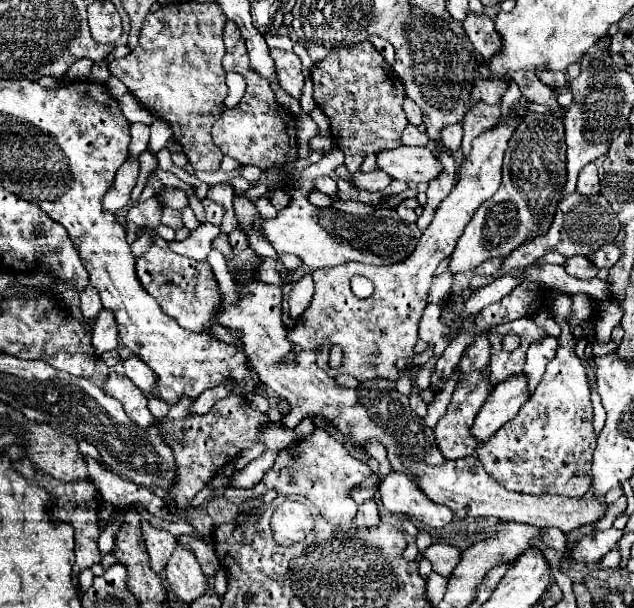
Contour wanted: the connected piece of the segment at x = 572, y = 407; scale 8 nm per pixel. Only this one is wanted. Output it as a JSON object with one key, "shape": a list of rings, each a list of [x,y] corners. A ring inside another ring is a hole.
{"shape":[[[554,291],[554,299],[548,307],[550,307],[552,317],[562,327],[562,335],[558,337],[560,339],[558,353],[552,359],[552,363],[548,363],[542,381],[538,383],[534,395],[526,401],[522,411],[514,419],[510,419],[504,427],[500,427],[500,431],[494,435],[492,441],[480,445],[476,453],[478,453],[480,463],[488,471],[488,475],[492,475],[502,487],[506,487],[510,491],[528,493],[528,495],[584,497],[590,489],[590,483],[592,483],[590,467],[592,467],[592,451],[596,447],[596,435],[592,429],[594,415],[592,415],[592,403],[590,403],[590,389],[586,383],[586,367],[582,365],[582,361],[574,353],[576,339],[572,339],[572,335],[568,335],[566,317],[572,311],[572,301],[564,293]]]}

